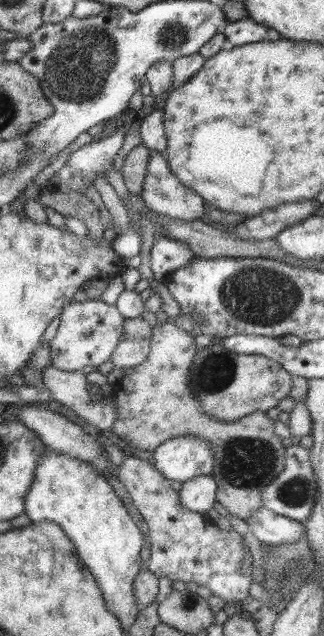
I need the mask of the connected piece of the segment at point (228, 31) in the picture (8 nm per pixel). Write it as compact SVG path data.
M249 17L234 22L227 21L223 35L224 42L221 48L226 50L242 46L242 44L250 44L250 42L272 41L281 38L276 30L252 22Z

